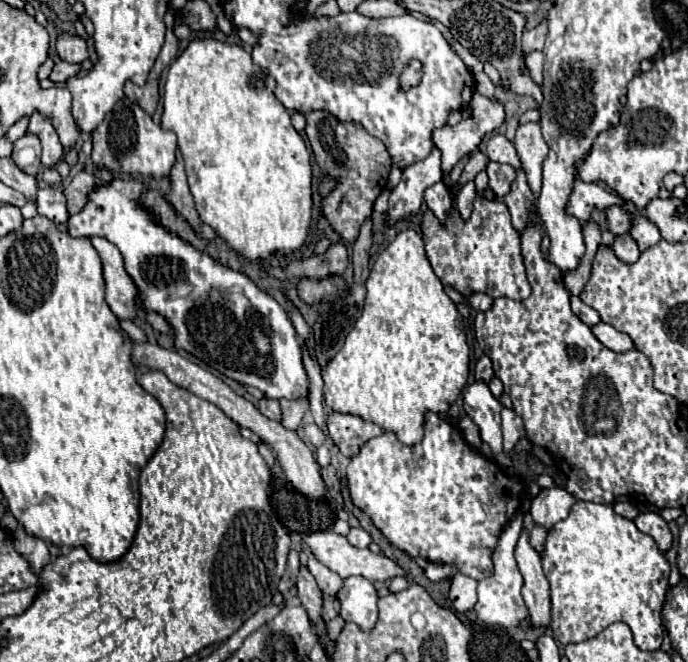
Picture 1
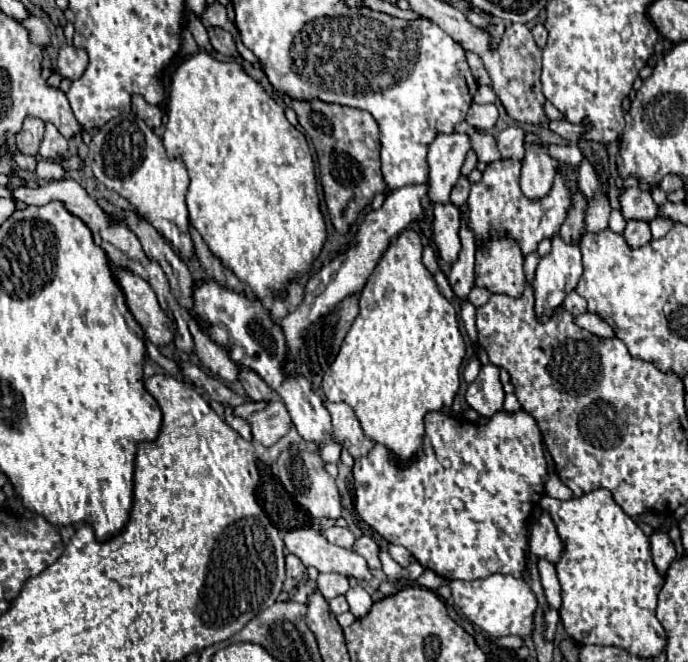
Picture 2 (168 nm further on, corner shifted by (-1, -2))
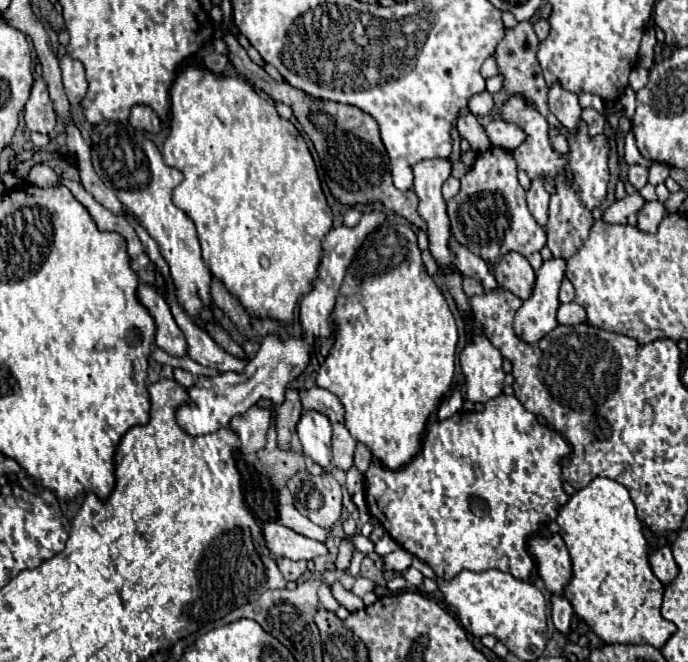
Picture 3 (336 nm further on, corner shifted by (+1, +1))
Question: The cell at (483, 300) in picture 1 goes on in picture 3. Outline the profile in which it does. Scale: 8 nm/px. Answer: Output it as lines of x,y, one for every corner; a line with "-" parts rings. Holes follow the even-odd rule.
469,277
463,279
463,291
467,293
467,297
475,297
475,295
483,295
483,293
485,293
481,281
477,281
477,279
469,279

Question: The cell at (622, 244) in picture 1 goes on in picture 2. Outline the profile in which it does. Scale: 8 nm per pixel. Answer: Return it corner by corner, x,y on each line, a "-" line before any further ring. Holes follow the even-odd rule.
629,220
623,234
625,234
627,244
631,244
633,248
639,248
651,240
649,222
645,222
645,220

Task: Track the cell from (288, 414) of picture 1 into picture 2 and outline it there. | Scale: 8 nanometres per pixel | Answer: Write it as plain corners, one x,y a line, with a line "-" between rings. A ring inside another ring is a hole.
273,400
263,412
253,412
247,418
247,424
251,426
251,434
255,432
255,440
263,446
273,446
287,428
291,428
291,418
285,406
281,406
281,400

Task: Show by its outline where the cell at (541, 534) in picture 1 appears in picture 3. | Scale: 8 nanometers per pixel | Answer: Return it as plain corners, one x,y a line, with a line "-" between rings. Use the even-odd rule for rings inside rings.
551,595
551,617
553,617
553,623
557,627
557,631
561,633
567,633
569,631
569,623
571,623
571,617
573,617
573,607
571,603
561,597
561,595

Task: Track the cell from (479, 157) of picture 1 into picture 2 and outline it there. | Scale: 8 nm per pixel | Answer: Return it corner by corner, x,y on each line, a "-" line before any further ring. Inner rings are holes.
461,176
459,180
457,180
457,184
453,186
453,190
451,190
451,202
455,204
455,206
461,206
461,204
465,204
465,200
467,200
467,196
469,196
469,180
465,178
465,176

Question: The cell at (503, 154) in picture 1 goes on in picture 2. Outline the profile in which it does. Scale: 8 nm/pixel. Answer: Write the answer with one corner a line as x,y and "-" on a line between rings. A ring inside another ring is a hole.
459,122
455,126
455,132
463,132
463,134
469,136
471,146
473,146
473,150
475,150
475,154
477,154
477,158
481,162
487,162
489,164
491,160
499,160
501,158
499,156
499,150
497,150
497,142
495,142
495,138
491,134
479,132
477,128
469,126
467,122

